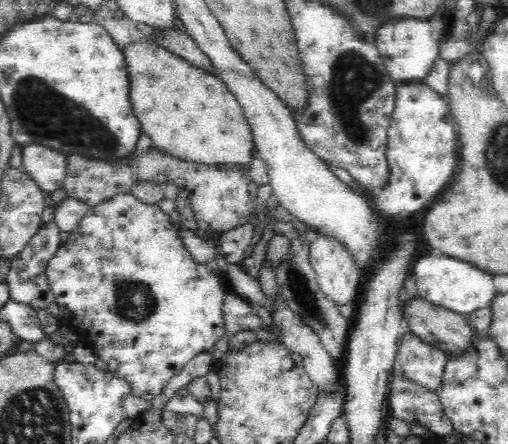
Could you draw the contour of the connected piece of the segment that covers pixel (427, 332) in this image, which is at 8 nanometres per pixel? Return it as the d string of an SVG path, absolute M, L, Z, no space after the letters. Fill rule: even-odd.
M406 299L403 306L405 328L416 334L425 344L443 351L447 358L464 357L465 353L475 352L481 338L476 333L476 327L468 321L467 315L457 314L445 307L439 308L423 299Z

